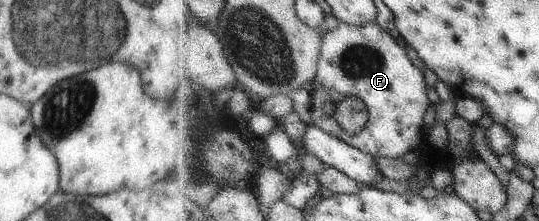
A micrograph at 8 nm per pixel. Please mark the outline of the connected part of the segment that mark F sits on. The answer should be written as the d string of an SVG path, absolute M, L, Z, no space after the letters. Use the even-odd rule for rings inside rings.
M377 22L364 26L340 23L337 28L323 35L324 49L321 54L320 71L310 85L314 101L312 121L315 125L374 156L399 159L411 152L423 156L430 152L432 147L428 141L430 130L425 127L427 111L433 105L429 97L429 81L423 69L419 69L409 57L407 48L399 45L399 41ZM348 98L360 98L370 109L368 126L356 134L345 129L337 117L340 105Z

